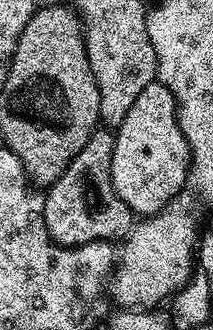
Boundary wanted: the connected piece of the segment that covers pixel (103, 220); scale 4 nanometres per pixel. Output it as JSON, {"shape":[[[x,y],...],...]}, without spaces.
{"shape":[[[109,129],[93,131],[87,145],[75,153],[61,176],[44,192],[47,233],[60,247],[78,247],[100,239],[121,241],[133,229],[133,210],[117,196],[111,181],[113,136]]]}

